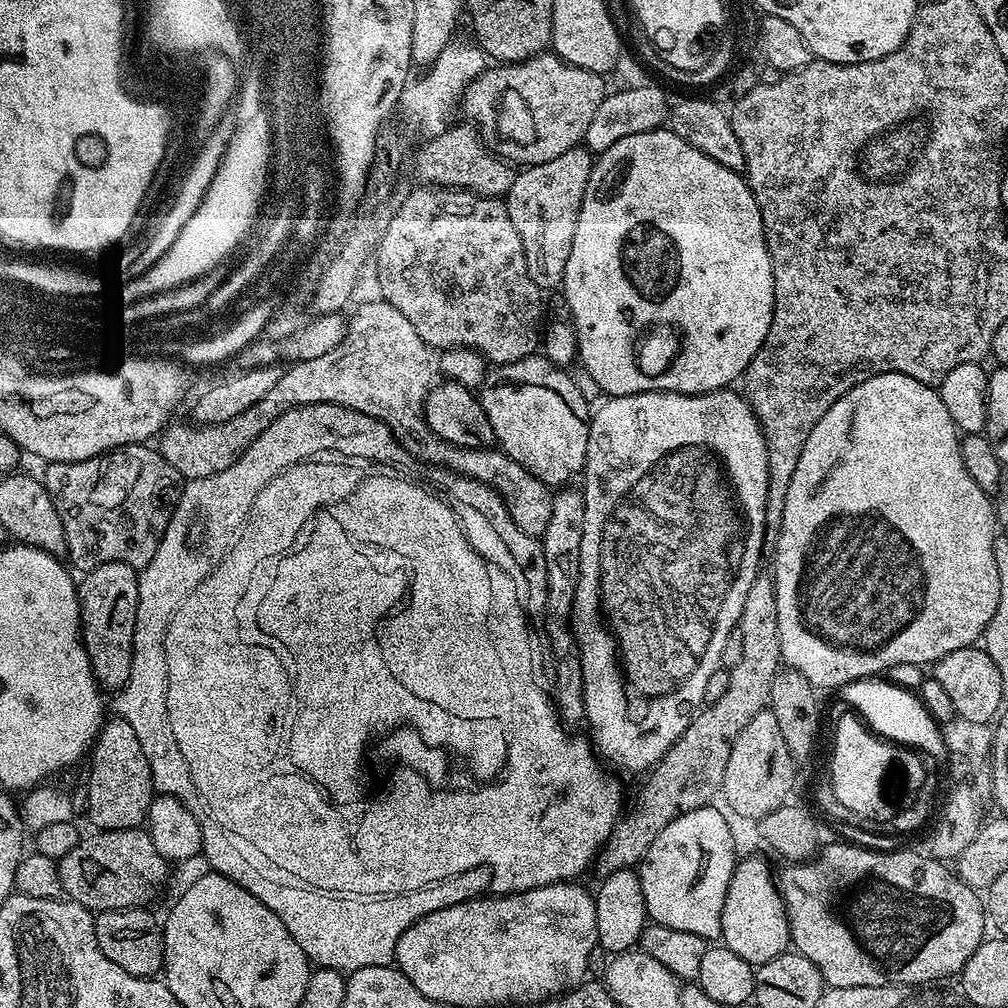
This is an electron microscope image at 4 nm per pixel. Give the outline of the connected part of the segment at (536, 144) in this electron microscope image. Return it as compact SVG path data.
M547 50L520 63L501 63L499 66L485 67L484 73L464 91L462 105L464 104L465 114L469 116L465 117L478 126L481 140L496 155L504 157L513 166L531 166L550 162L550 158L566 154L566 150L577 147L583 141L586 126L590 126L594 113L604 101L604 80L601 73L567 64L561 56Z

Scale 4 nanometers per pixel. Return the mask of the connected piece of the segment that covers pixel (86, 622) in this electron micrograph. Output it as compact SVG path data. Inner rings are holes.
M110 562L98 566L83 573L79 581L80 622L84 649L90 658L96 683L101 689L119 690L130 678L139 585L137 569L122 562Z

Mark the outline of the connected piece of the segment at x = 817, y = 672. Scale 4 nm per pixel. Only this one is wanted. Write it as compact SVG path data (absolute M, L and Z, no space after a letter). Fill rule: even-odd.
M897 372L878 374L858 386L854 386L854 390L850 390L842 398L838 398L834 402L834 406L830 406L830 410L826 410L826 414L822 414L818 426L814 426L814 430L810 430L810 438L806 438L806 446L802 446L802 454L798 454L798 466L794 466L794 474L788 483L788 489L786 490L786 510L782 510L782 522L778 531L775 533L775 536L777 536L776 572L774 571L774 579L776 582L776 609L778 610L778 638L781 644L781 661L791 671L801 672L816 689L825 690L824 688L835 688L835 690L840 690L845 684L854 683L856 680L872 678L877 674L887 673L888 668L890 666L898 666L898 662L932 666L946 654L954 654L954 650L973 647L983 637L984 632L987 630L987 624L994 617L994 612L998 610L999 576L998 564L995 561L995 542L998 539L996 528L998 529L998 521L997 513L994 511L993 501L988 501L991 500L989 493L984 492L978 486L978 482L974 482L974 478L970 478L970 473L966 471L966 466L962 462L962 454L960 453L961 439L961 433L958 431L954 421L950 418L950 413L946 410L946 406L942 406L942 398L940 397L939 391L931 384L923 384L906 374L898 374Z

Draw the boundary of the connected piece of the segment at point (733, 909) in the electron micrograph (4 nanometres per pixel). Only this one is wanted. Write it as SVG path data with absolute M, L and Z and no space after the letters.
M748 856L739 861L730 878L726 902L722 910L723 947L728 948L746 963L759 966L789 951L788 915L780 897L774 872L760 856Z

